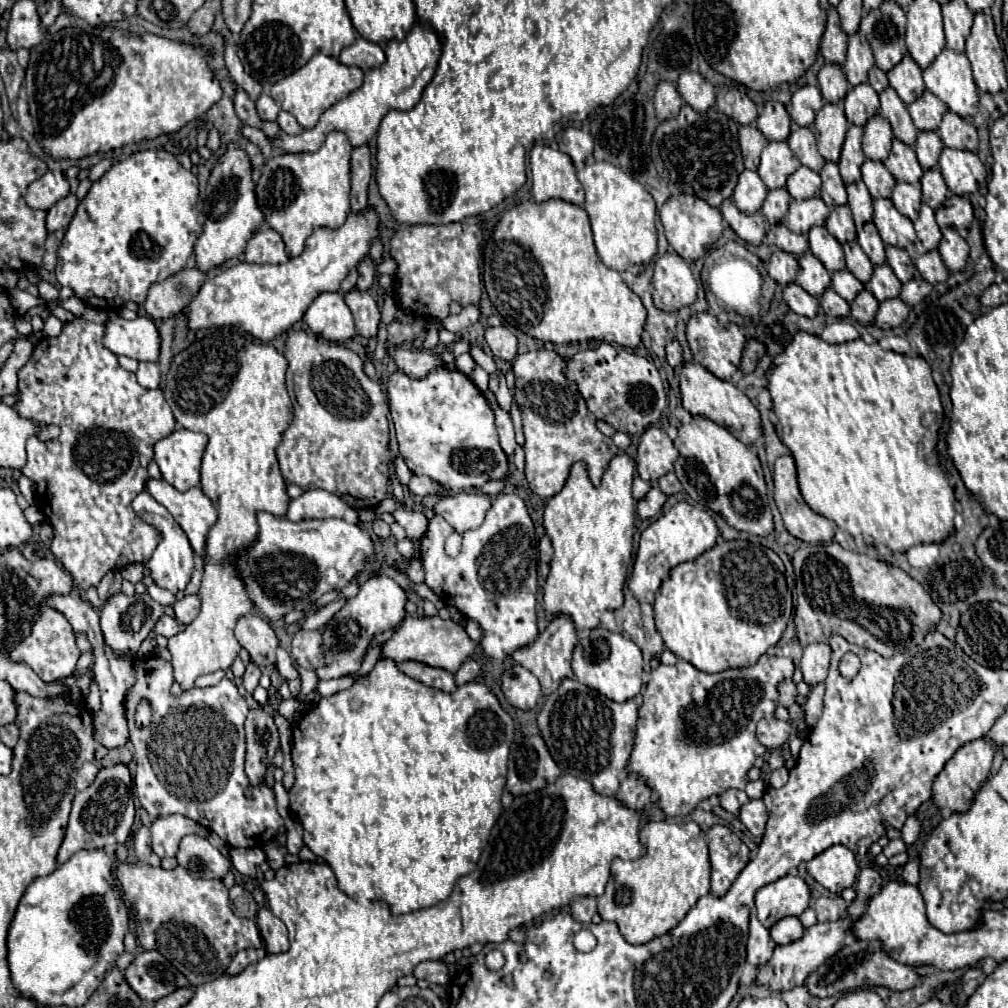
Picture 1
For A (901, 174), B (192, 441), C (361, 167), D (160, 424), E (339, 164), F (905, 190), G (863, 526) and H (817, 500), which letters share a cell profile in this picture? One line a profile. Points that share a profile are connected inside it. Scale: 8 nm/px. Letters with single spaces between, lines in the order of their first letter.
A
B
C
D
E
F
G H

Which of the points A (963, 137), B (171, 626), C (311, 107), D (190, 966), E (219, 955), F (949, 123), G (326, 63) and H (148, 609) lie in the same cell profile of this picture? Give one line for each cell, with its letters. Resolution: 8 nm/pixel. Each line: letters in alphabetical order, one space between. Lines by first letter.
A F
B
C G
D E
H

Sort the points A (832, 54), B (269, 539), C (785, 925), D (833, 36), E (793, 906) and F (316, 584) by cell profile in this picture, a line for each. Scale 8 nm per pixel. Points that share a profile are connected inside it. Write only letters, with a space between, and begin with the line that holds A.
A D
B F
C
E

